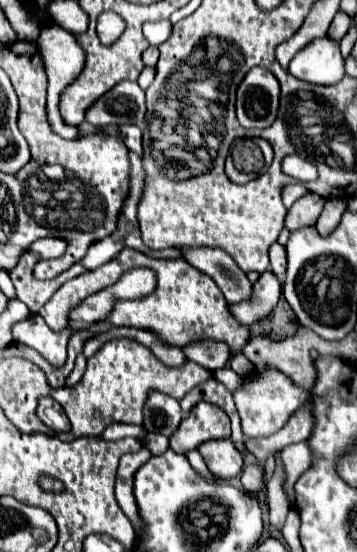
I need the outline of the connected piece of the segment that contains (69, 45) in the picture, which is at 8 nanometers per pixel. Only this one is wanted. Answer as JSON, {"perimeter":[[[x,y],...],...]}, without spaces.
{"perimeter":[[[48,24],[46,28],[42,28],[40,38],[38,38],[38,48],[40,48],[40,52],[46,60],[46,72],[48,72],[48,78],[50,78],[47,112],[52,130],[66,140],[75,139],[78,134],[78,126],[67,124],[62,119],[59,104],[62,92],[72,84],[72,80],[78,78],[78,72],[82,72],[82,68],[84,68],[84,50],[82,50],[82,46],[78,46],[78,40],[70,32],[62,30],[58,24]]]}

